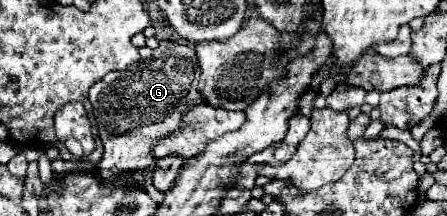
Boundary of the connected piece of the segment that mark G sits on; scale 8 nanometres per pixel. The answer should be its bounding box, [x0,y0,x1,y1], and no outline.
[89,39,203,179]

